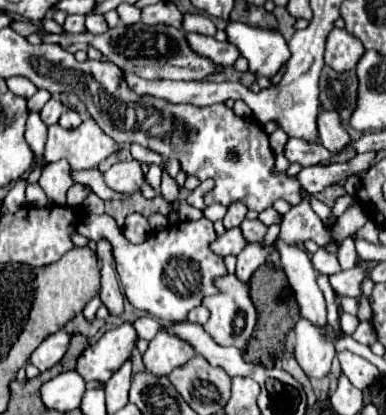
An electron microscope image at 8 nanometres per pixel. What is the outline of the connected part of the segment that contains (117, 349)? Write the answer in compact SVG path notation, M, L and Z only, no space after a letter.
M132 323L106 331L96 345L90 345L78 359L76 371L86 379L106 383L132 357L136 345L136 329Z

